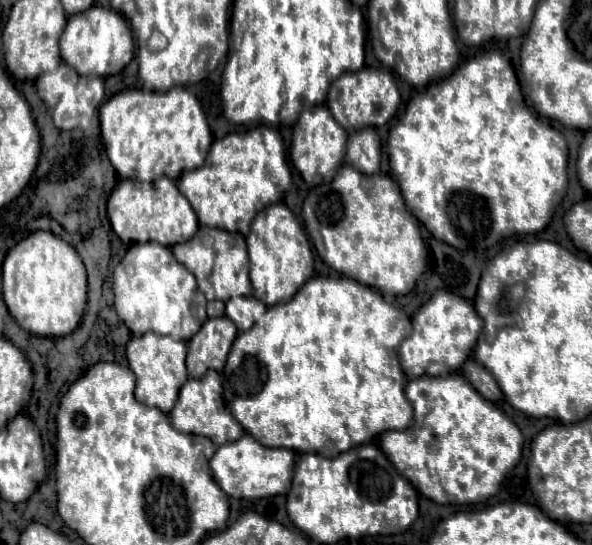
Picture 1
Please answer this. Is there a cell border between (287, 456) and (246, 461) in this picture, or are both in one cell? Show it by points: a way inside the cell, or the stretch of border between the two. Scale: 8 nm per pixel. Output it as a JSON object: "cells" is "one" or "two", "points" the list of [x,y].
{"cells":"one","points":[[265,465]]}

